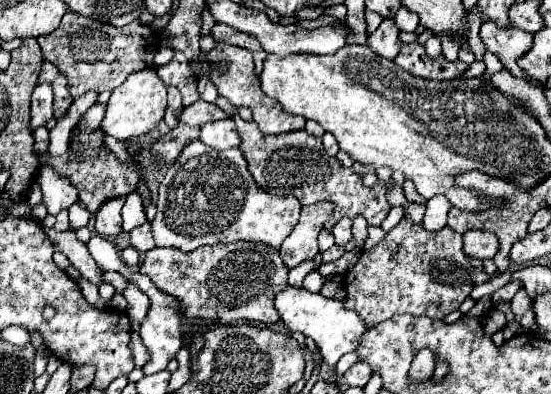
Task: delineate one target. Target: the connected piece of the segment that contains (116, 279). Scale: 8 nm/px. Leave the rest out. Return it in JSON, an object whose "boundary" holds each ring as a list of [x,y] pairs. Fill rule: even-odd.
{"boundary":[[[103,272],[103,282],[107,282],[107,284],[113,284],[119,292],[123,292],[125,288],[127,288],[127,284],[129,284],[129,280],[127,278],[123,278],[123,274],[107,274],[107,272]]]}

